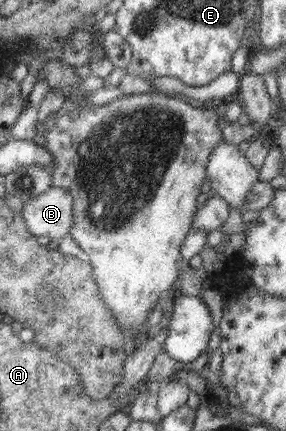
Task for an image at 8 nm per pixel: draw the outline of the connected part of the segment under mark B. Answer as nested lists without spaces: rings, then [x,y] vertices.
[[[52,186],[24,202],[20,214],[30,234],[62,240],[73,225],[73,198],[68,190]]]

